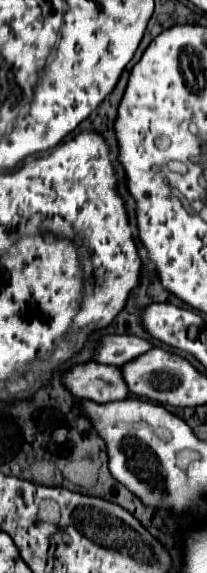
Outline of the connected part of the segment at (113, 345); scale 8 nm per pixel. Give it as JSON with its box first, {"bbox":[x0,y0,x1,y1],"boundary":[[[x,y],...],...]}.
{"bbox":[94,335,154,367],"boundary":[[[110,335],[110,337],[102,339],[102,345],[94,359],[104,365],[122,367],[122,365],[134,361],[134,357],[148,353],[150,349],[154,349],[154,345],[148,343],[146,339],[132,337],[132,335]]]}

